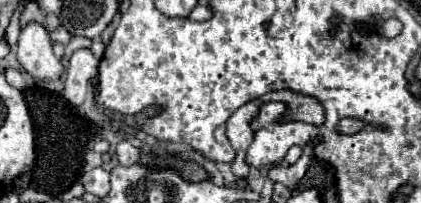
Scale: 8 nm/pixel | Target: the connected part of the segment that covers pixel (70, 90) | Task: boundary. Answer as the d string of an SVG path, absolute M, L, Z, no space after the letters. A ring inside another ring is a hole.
M79 49L71 55L62 97L73 107L83 105L89 81L97 77L97 67L99 59L93 57L91 49Z

